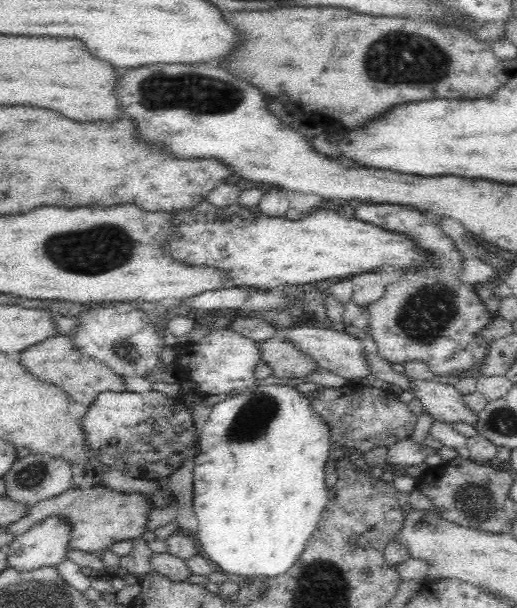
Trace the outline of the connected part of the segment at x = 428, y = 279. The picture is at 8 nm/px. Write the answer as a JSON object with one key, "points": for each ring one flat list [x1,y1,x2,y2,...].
{"points":[[357,205,355,217,382,228,386,227,389,231,405,233,421,248,431,252,431,257,425,261,421,271,405,271,404,280,389,284,380,301,367,305,372,316,366,329,372,336,372,341,378,345,379,356,391,363,422,361,435,375,445,377,461,377,477,371,480,361,487,353,488,345,480,343,474,335,495,314,488,314,484,303,479,302,473,285,460,283,456,278,461,269,461,253,455,249,453,240,445,235,441,227,437,227,436,222,429,221,426,214,416,209,407,209,405,205]]}

